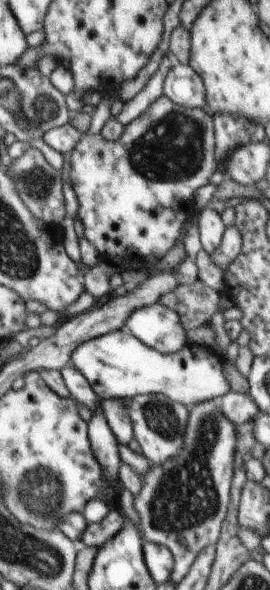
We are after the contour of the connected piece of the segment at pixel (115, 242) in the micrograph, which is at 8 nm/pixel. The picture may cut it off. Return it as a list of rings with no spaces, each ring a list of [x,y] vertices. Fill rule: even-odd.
[[[164,95],[154,101],[140,117],[125,125],[122,135],[116,141],[105,140],[101,134],[97,136],[88,133],[83,134],[82,139],[76,144],[71,154],[71,186],[78,197],[79,208],[77,215],[83,223],[86,239],[94,245],[101,257],[107,260],[114,257],[122,257],[125,261],[138,265],[147,261],[150,255],[156,255],[156,257],[159,257],[158,259],[162,258],[167,251],[172,249],[182,231],[182,226],[190,218],[194,210],[194,191],[198,187],[210,183],[210,177],[218,169],[219,163],[215,155],[215,133],[212,114],[207,109],[179,106]]]

